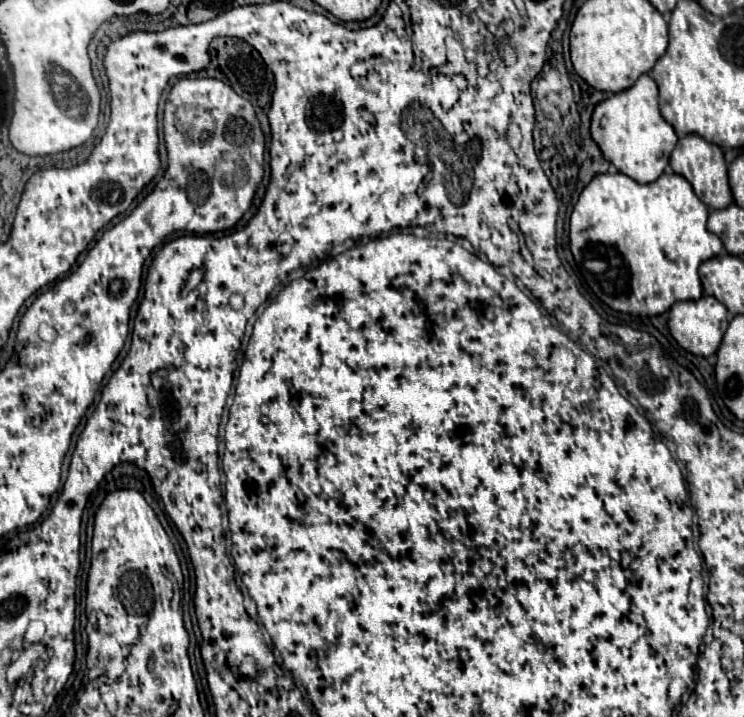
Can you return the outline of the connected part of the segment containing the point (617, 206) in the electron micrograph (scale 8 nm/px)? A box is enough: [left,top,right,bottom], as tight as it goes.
[569,172,723,316]

